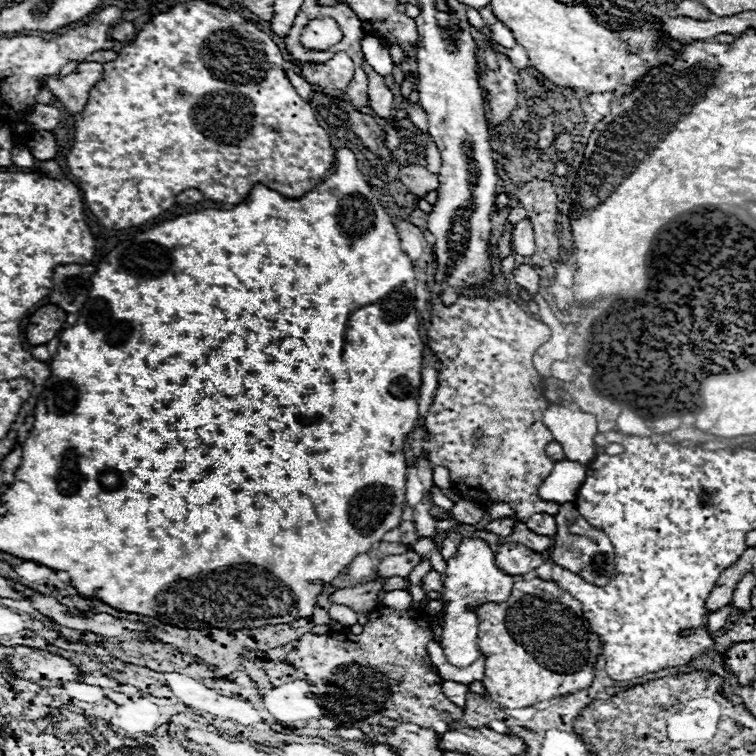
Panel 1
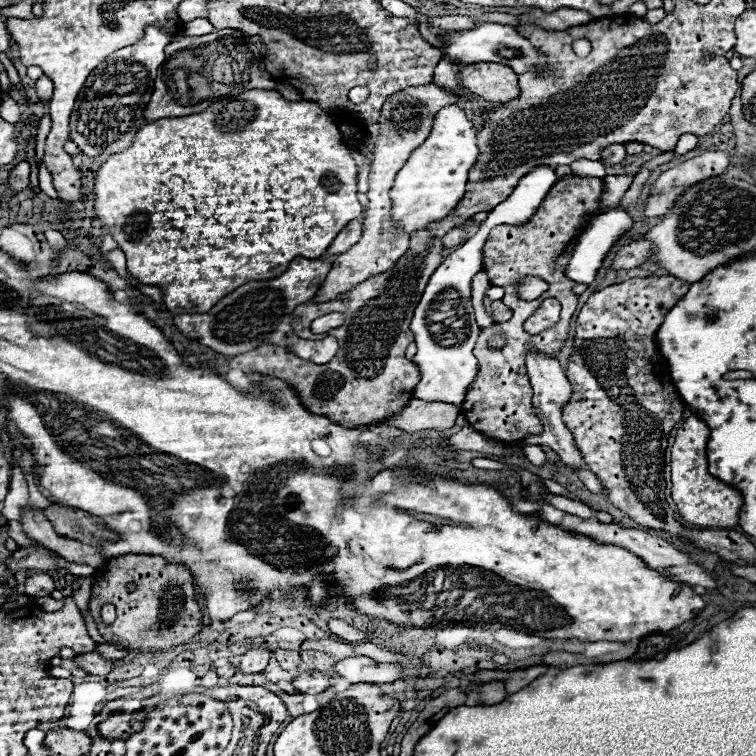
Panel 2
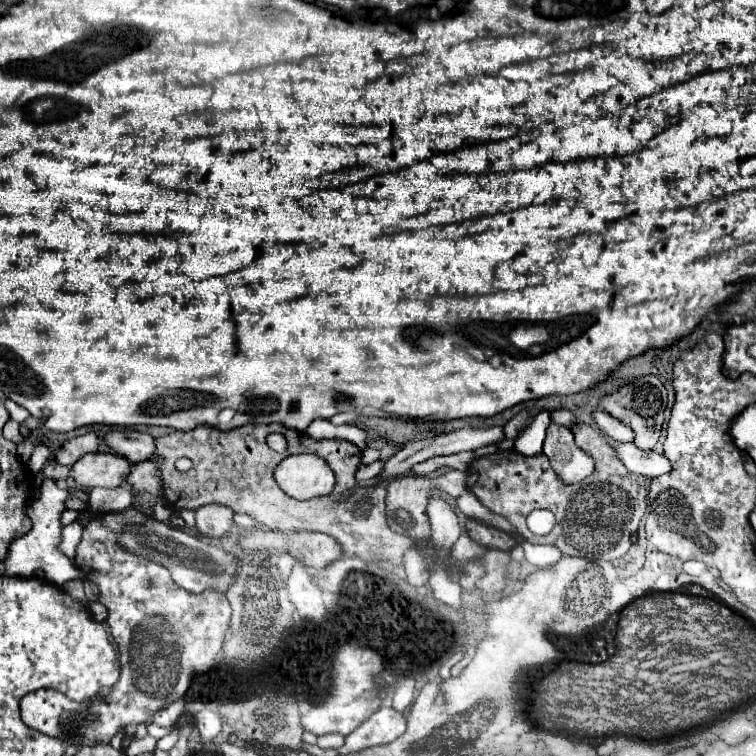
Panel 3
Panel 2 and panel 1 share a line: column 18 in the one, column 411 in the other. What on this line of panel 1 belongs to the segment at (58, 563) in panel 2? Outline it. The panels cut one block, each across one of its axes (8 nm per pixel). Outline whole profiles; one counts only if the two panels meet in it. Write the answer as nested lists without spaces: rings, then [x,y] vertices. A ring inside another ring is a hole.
[[[410,548],[406,554],[384,558],[378,568],[378,578],[392,578],[392,576],[406,578],[412,572],[412,568],[418,564],[420,564],[420,554]]]

